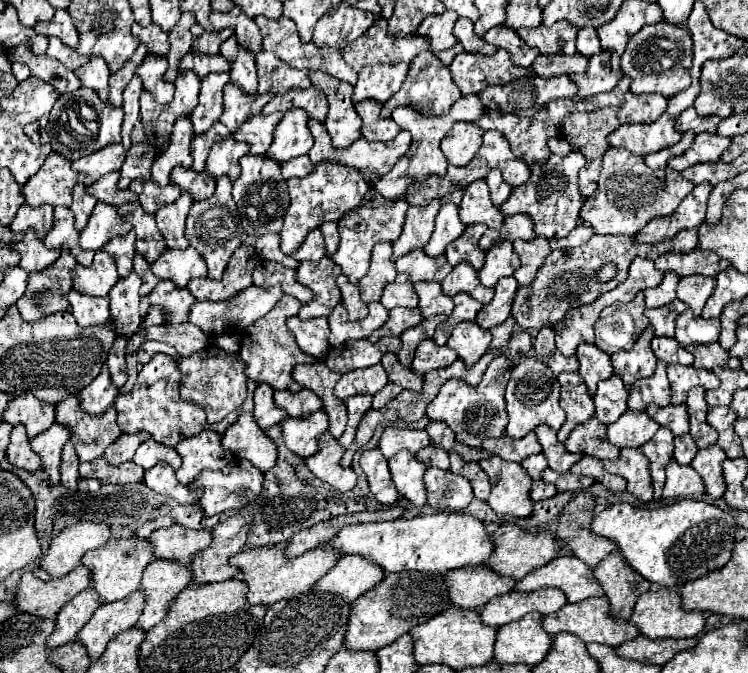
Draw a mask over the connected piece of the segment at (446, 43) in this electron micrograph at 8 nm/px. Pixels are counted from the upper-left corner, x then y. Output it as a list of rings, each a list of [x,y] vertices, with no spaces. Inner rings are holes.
[[[452,12],[428,16],[418,26],[416,34],[424,36],[430,42],[430,52],[438,54],[438,52],[442,52],[446,48],[452,48],[456,44],[456,38],[452,34],[452,28],[454,28],[456,20],[458,20],[458,16],[454,16]]]

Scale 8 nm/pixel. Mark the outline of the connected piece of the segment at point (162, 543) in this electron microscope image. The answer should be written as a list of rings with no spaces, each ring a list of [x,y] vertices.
[[[178,524],[158,528],[150,534],[150,544],[156,558],[192,558],[194,552],[206,548],[210,540],[210,530],[190,530]]]

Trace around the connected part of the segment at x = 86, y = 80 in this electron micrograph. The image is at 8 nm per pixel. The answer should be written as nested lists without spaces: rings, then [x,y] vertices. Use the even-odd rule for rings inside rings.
[[[90,58],[90,62],[86,66],[82,66],[80,70],[74,70],[74,74],[80,78],[84,88],[94,90],[102,100],[108,98],[110,70],[102,58]]]

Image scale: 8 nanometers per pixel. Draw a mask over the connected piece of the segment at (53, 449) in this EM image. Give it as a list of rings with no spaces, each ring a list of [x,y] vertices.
[[[52,424],[44,434],[38,434],[30,444],[32,450],[42,460],[42,470],[48,474],[48,484],[54,486],[60,482],[60,452],[62,446],[68,442],[68,430],[60,424]]]

